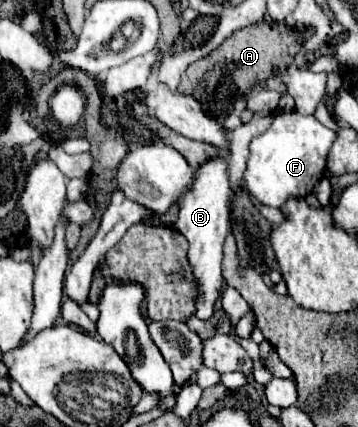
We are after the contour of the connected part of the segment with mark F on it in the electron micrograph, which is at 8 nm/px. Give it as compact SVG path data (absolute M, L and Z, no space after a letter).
M276 113L270 129L250 143L250 159L244 173L244 183L250 195L268 207L282 207L290 197L306 197L322 179L326 155L336 133L326 129L316 117L300 113Z

